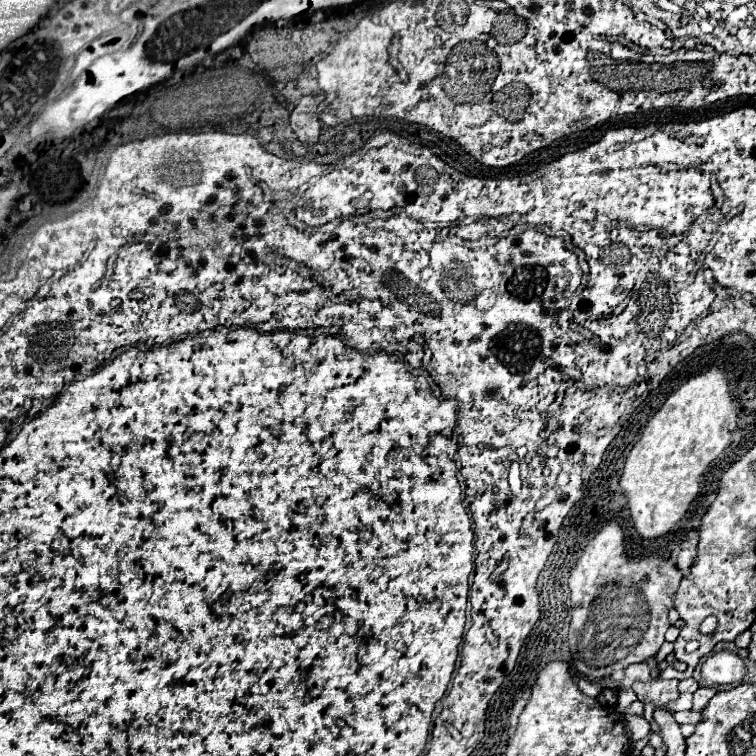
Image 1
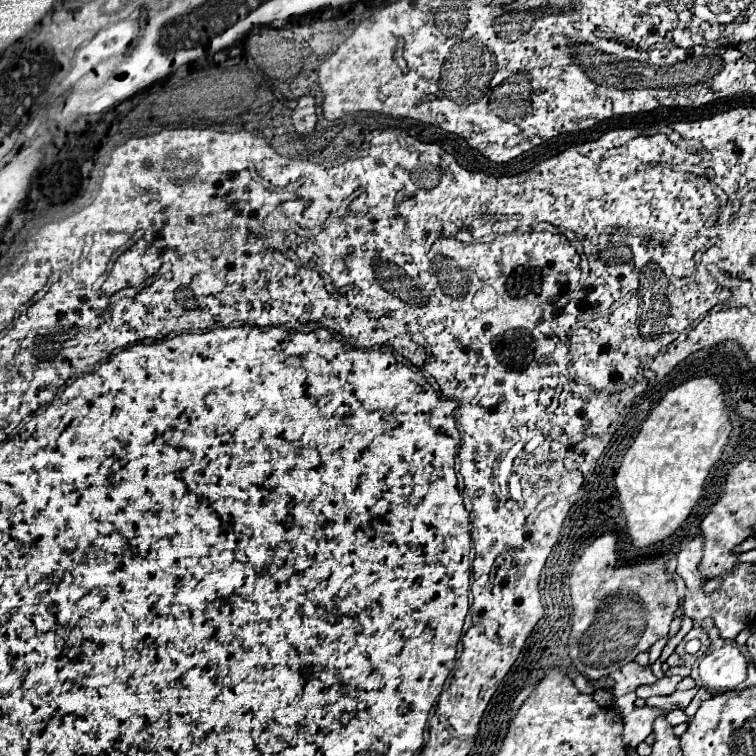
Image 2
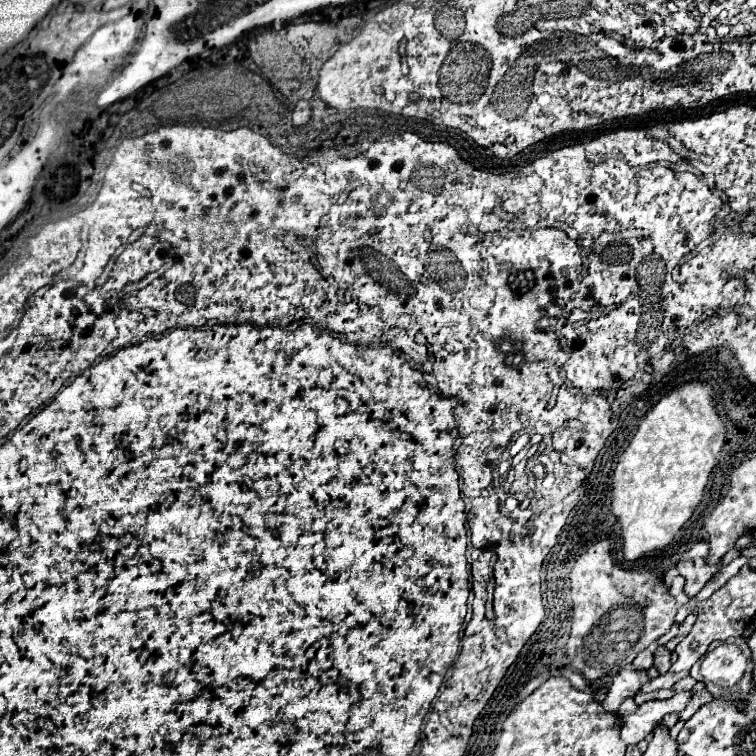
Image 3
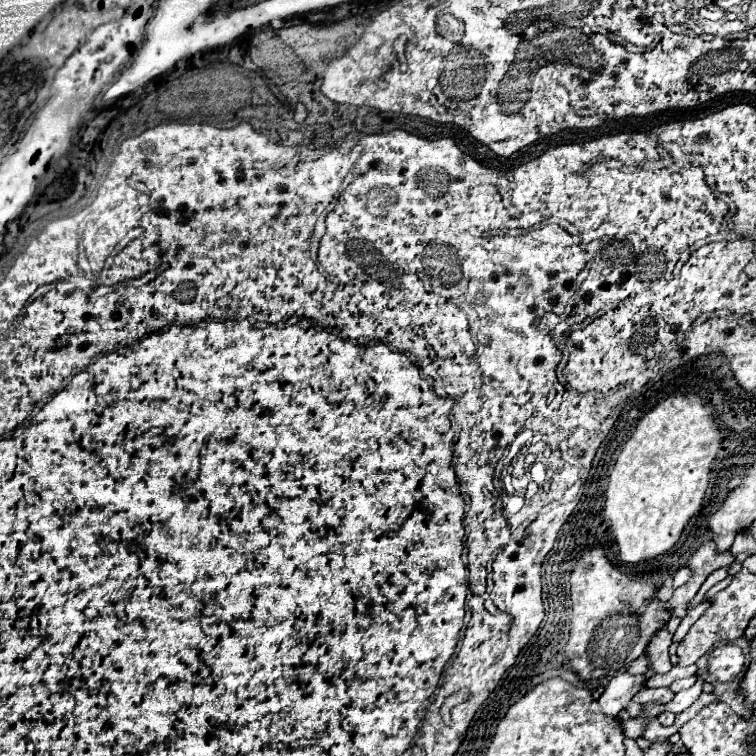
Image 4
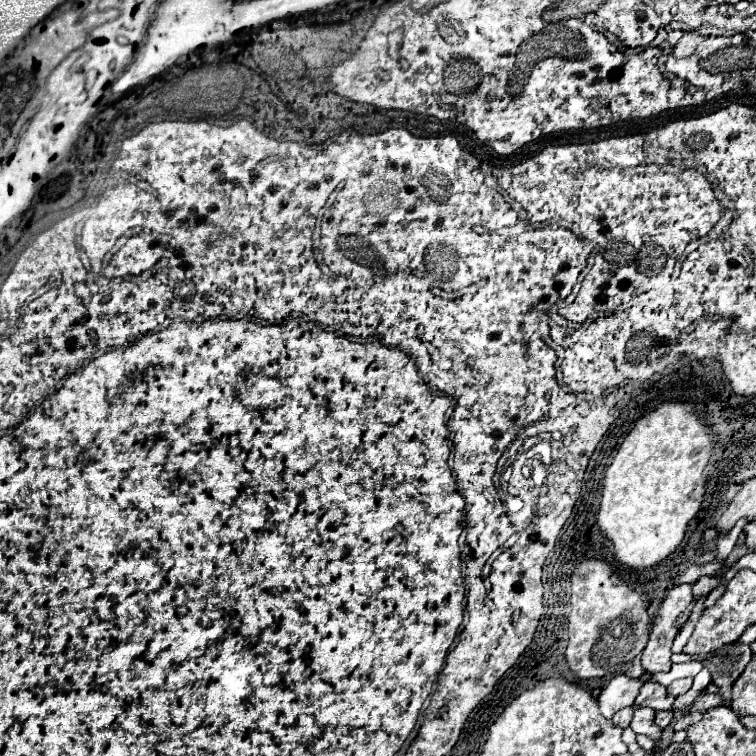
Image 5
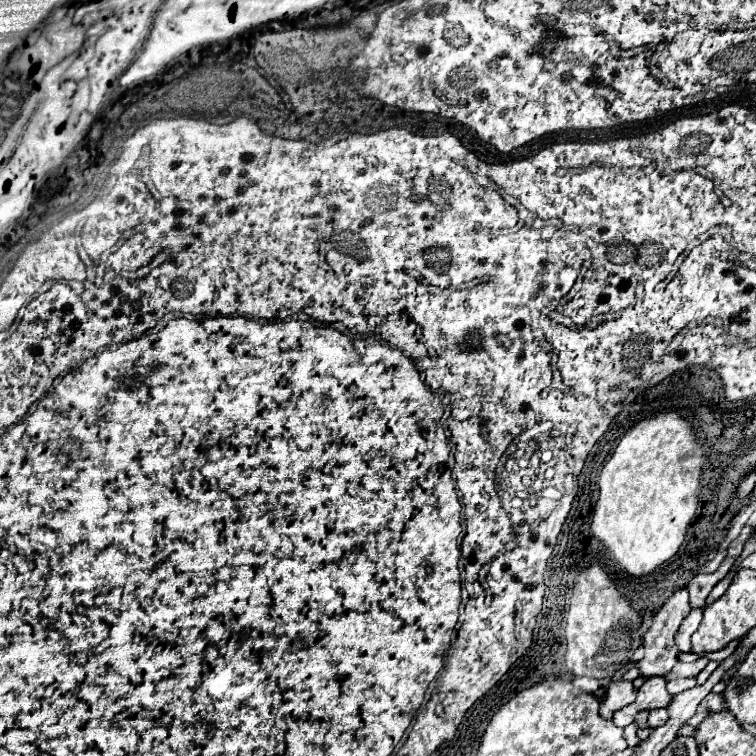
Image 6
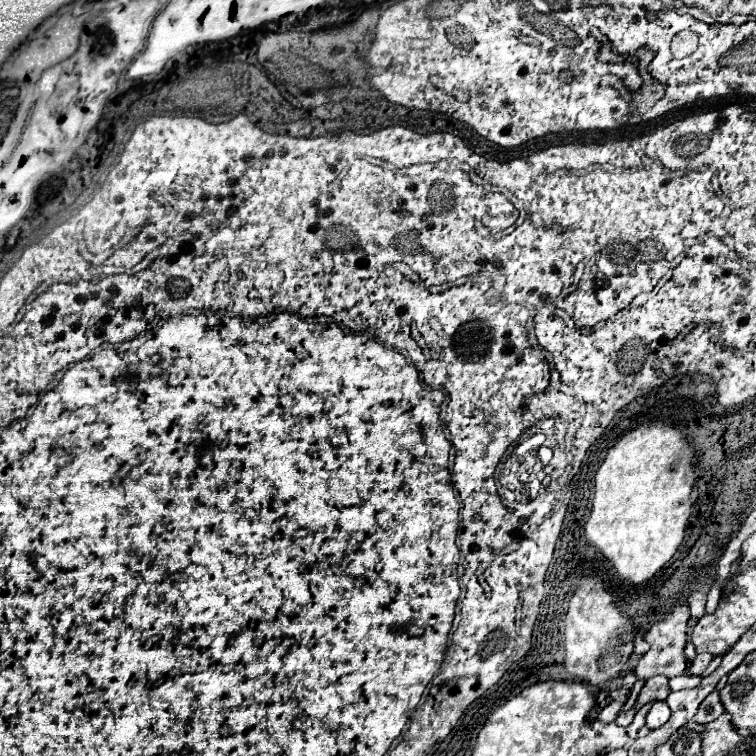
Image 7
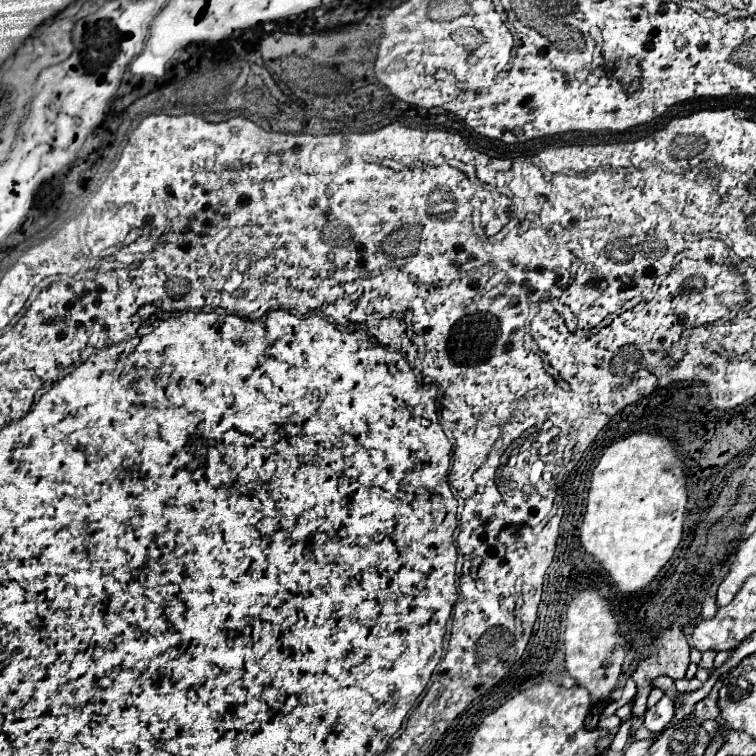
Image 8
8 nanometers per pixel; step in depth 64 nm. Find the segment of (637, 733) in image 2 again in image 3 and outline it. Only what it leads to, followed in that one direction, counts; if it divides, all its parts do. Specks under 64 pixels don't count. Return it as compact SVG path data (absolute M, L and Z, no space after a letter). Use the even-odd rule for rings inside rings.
M678 692L670 700L644 702L642 706L638 706L638 710L634 714L624 718L622 740L626 744L638 744L652 732L652 728L662 720L664 714L682 712L682 708L688 704L690 696L692 696L690 692Z

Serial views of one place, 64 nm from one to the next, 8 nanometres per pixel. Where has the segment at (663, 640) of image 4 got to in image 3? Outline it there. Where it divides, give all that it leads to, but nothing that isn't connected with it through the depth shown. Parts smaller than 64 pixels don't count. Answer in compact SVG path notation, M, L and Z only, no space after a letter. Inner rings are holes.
M666 646L656 648L656 652L654 652L654 666L658 668L660 674L666 674L668 668L672 666L672 664L670 664L670 652L666 650Z

